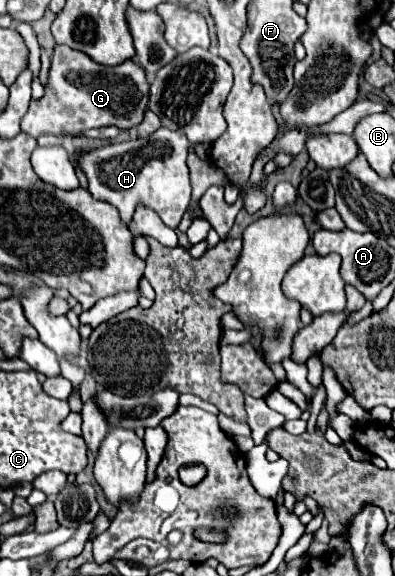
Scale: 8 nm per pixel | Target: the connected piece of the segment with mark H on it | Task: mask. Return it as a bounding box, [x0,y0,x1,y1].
[78,128,190,228]

